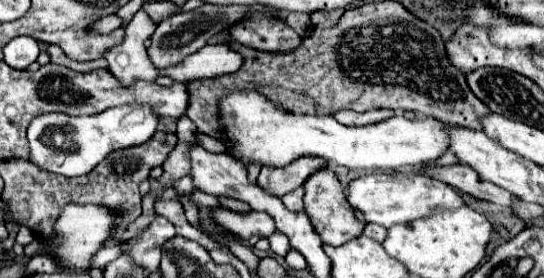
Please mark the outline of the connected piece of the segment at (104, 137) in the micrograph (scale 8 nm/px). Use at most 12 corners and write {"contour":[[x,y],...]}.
{"contour":[[148,104],[94,116],[48,112],[28,128],[30,162],[82,176],[148,142]]}

